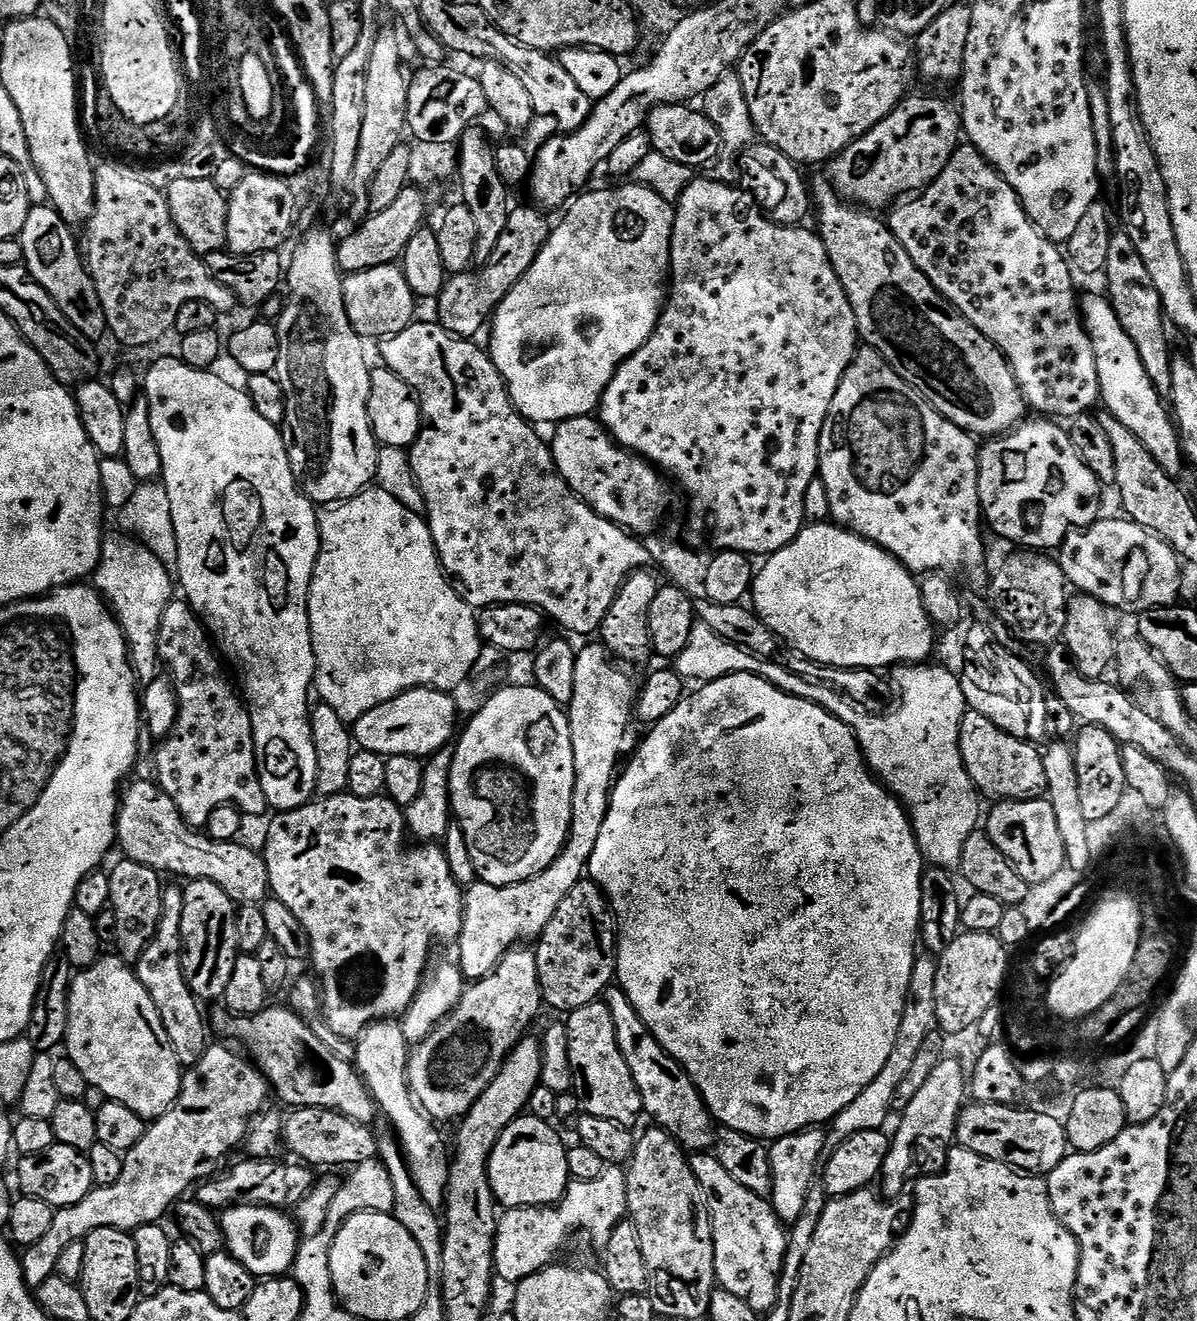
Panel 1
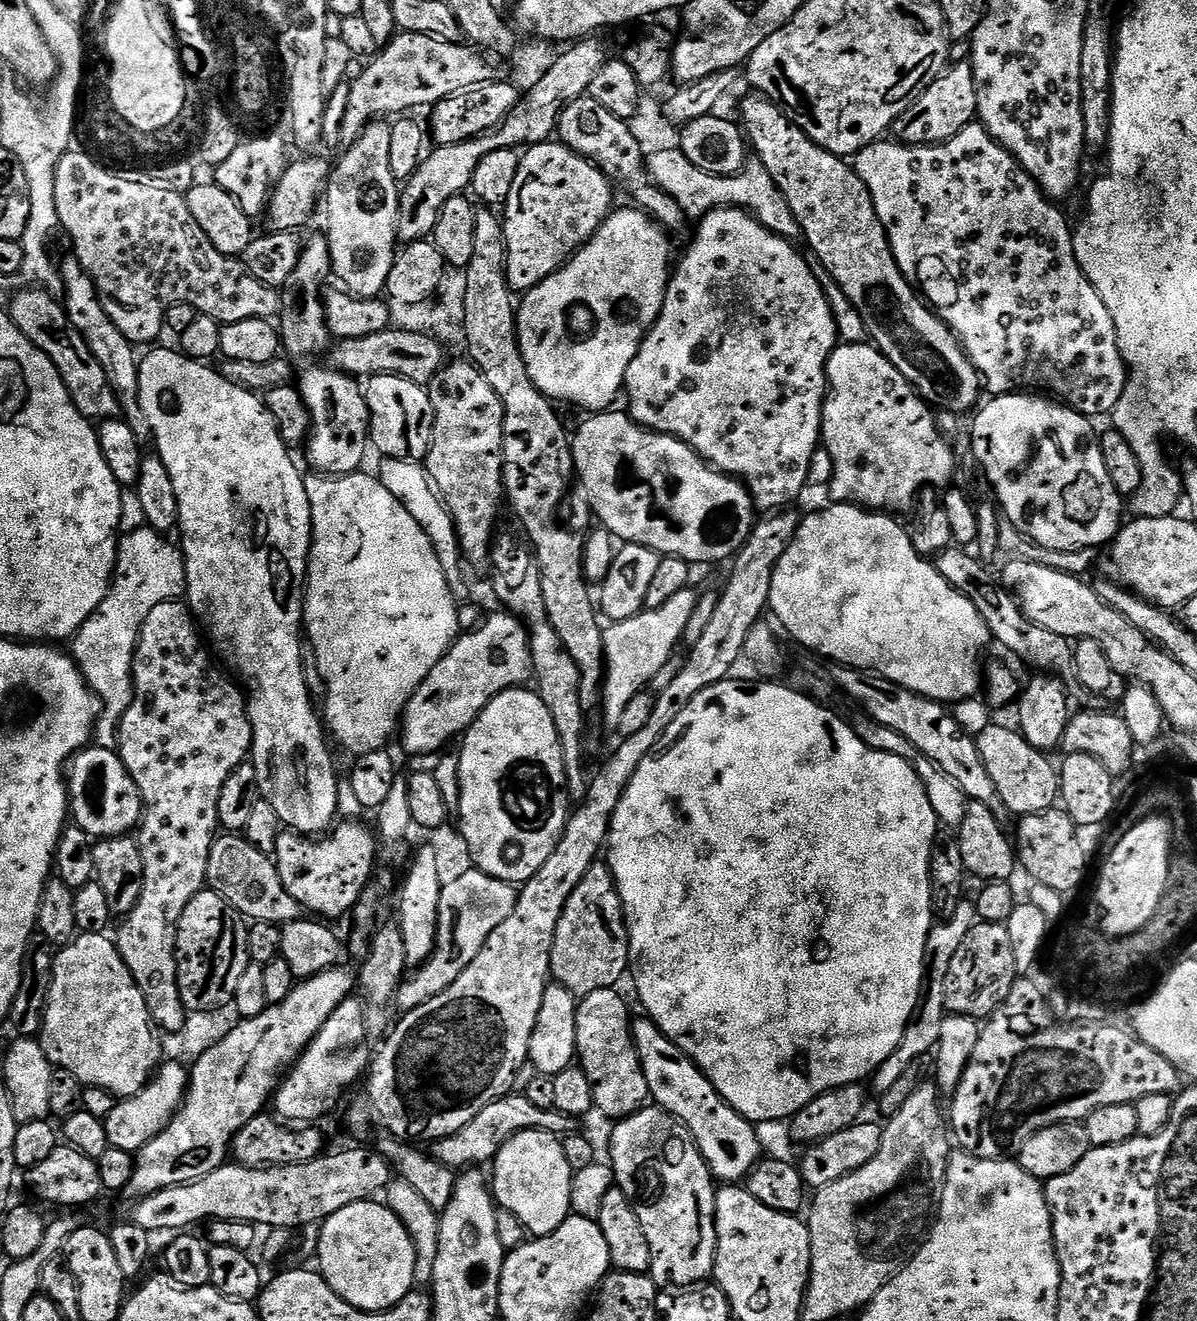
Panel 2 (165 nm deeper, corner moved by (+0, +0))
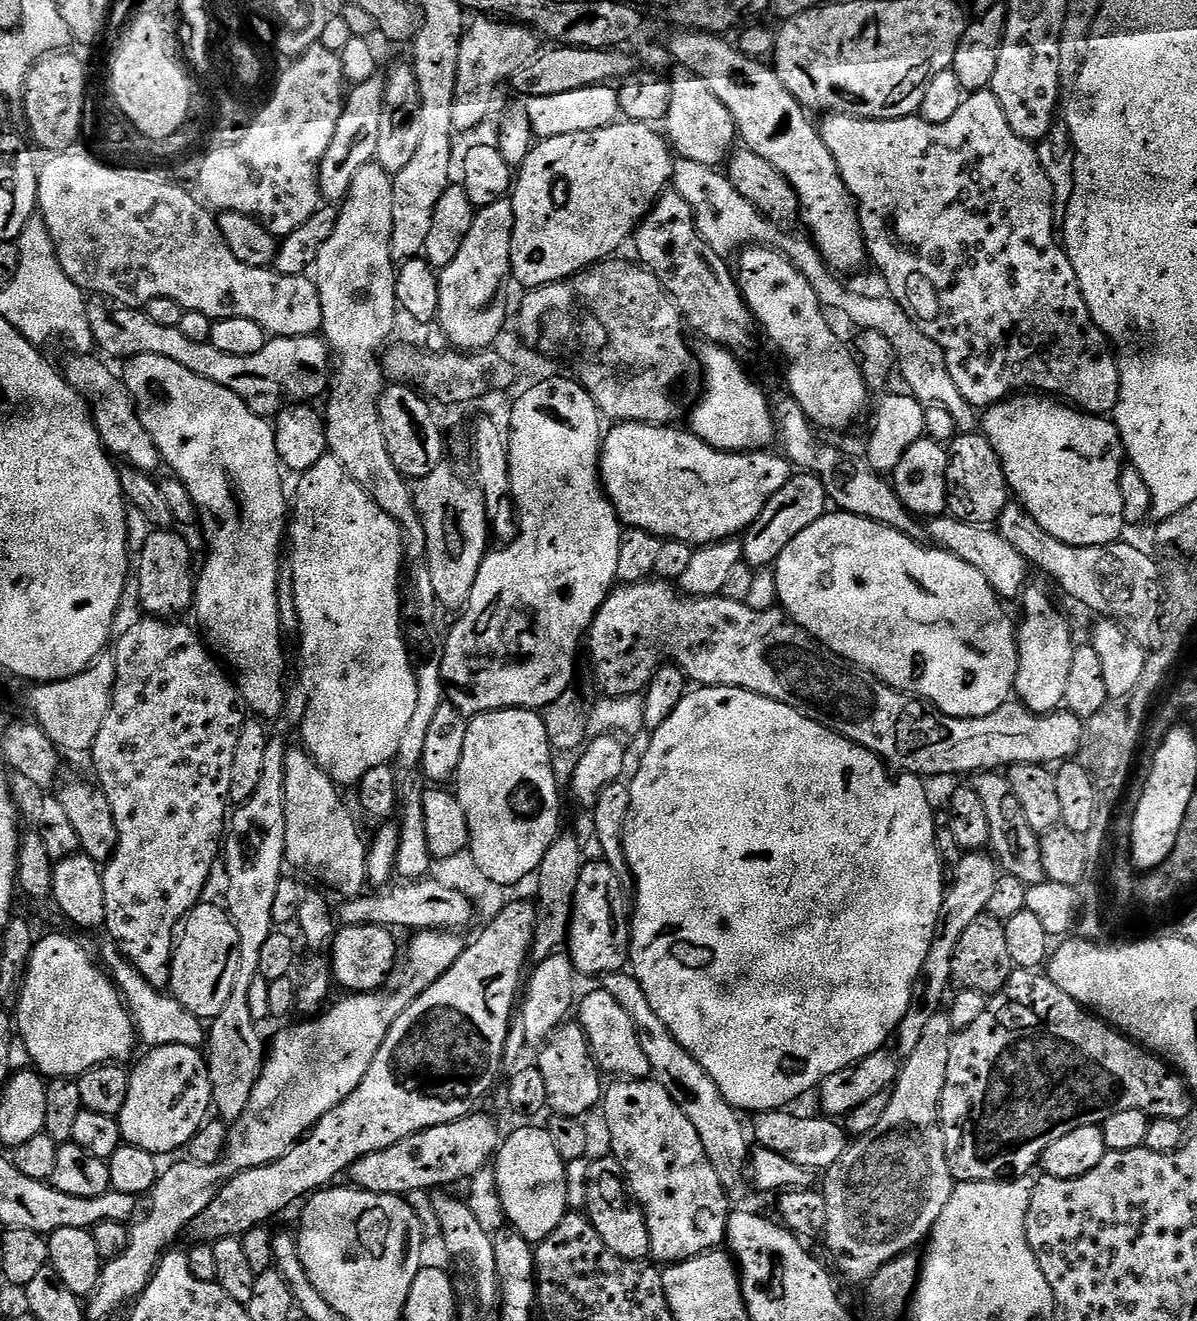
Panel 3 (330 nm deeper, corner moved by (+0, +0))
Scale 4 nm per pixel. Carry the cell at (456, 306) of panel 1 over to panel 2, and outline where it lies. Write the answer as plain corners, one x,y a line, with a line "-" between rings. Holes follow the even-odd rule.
559,142
531,145
521,155
518,178
514,178
510,198
502,208
504,241
508,247
508,285
513,293
526,294
550,278
550,274
557,272
594,235
609,212
613,211
611,187
613,185
601,168

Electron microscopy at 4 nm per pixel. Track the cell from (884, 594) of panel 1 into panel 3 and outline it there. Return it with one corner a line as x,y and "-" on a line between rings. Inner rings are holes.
839,510
829,511
822,518
818,518
814,526
806,526
806,530
802,530
802,534
798,534
798,538
794,538
794,542
790,542
790,546
786,546
786,550
782,550
782,554
776,560
774,571
778,582
779,603
795,624
802,626
812,635
813,640
820,641
835,655
874,674
889,688
919,696
921,700
929,701
947,716
982,718
986,714
994,714
998,706
1008,703
1016,686
1018,632
1014,627
1014,620
1012,624
1011,618
1004,613
1005,605
990,586
990,582
986,582
986,578
982,578
982,574
974,570
970,562
962,562
962,558
958,558
953,552
944,551
939,546
924,547
928,546
919,540
912,539
907,532
888,528
884,524
879,524
877,520
867,520

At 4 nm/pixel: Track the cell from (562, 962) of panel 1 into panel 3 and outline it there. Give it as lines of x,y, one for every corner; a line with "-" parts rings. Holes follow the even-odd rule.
604,860
585,863
578,878
578,890
572,911
572,926
568,931
567,955
572,957
572,965
577,973
603,978
610,972
621,971
629,963
632,947
632,929
630,927
630,896
626,885
619,880
618,874

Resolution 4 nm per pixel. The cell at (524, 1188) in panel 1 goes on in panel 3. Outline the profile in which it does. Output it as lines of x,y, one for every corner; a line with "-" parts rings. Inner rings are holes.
547,1127
520,1128
509,1136
507,1133
503,1137
499,1152
495,1153
494,1171
507,1223
530,1242
546,1239
570,1210
566,1161
558,1154
558,1146
554,1146
554,1138
550,1138

